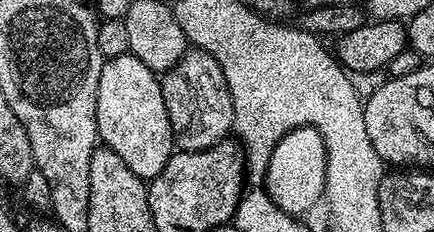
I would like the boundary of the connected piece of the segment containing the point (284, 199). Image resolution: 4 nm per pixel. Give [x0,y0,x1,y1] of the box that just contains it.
[264,126,327,216]

